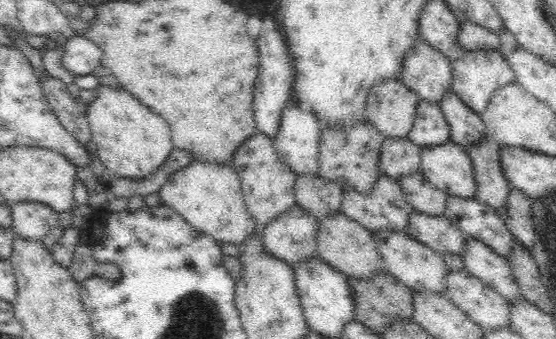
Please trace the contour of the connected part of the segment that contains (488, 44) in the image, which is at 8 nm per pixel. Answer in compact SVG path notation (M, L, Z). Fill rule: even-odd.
M462 22L458 34L460 45L467 52L472 51L496 51L505 57L506 51L502 49L500 37L498 34L485 29L480 25Z

